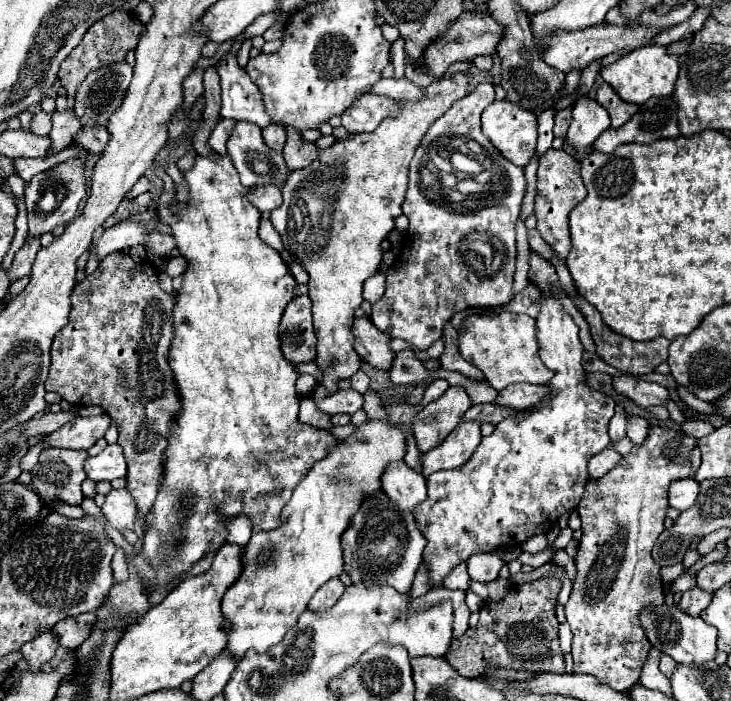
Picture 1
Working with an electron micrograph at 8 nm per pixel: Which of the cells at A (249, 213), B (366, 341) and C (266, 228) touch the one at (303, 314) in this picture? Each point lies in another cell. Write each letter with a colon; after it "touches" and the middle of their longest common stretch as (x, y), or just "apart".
A: touches (279, 337)
B: apart
C: apart

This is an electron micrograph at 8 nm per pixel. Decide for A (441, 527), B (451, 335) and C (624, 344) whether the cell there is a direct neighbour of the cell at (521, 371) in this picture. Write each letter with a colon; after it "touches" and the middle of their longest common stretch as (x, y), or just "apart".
A: touches (539, 353)
B: touches (468, 360)
C: apart

